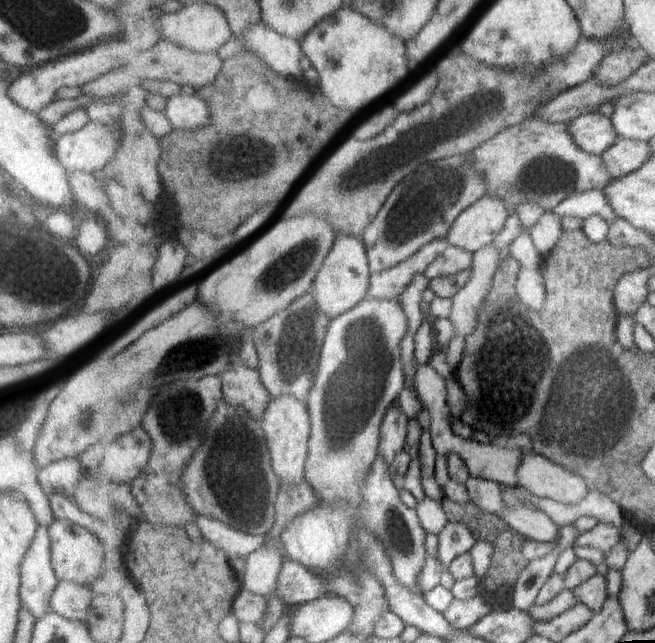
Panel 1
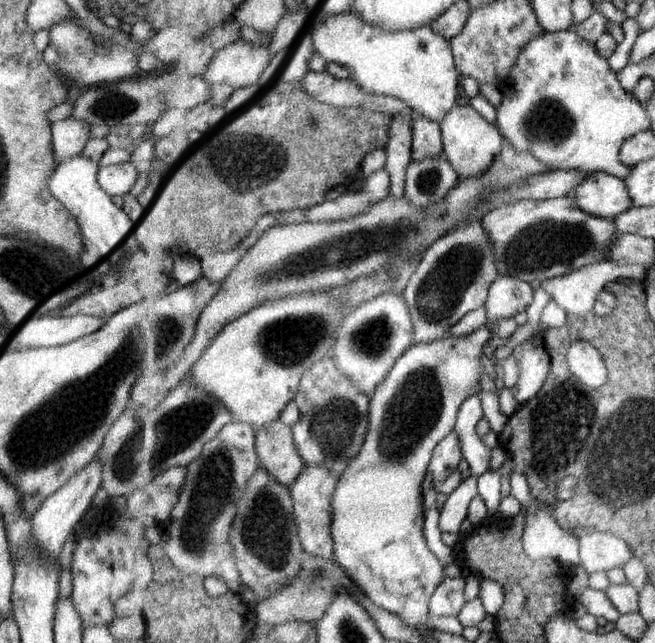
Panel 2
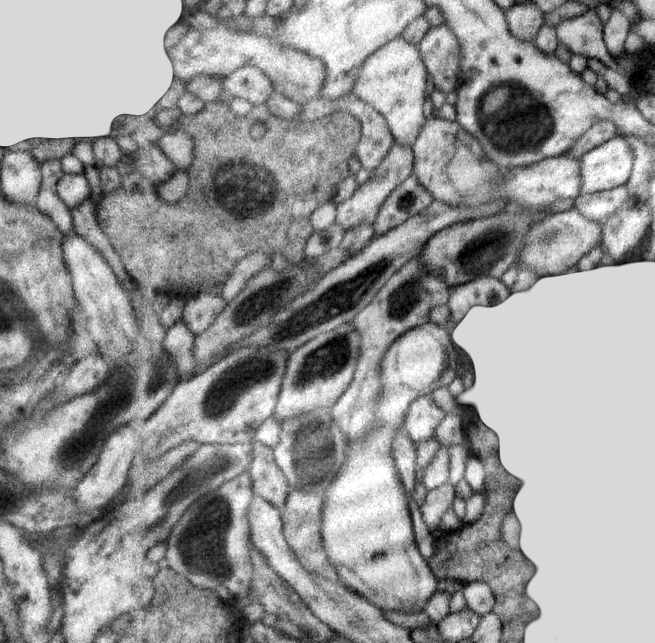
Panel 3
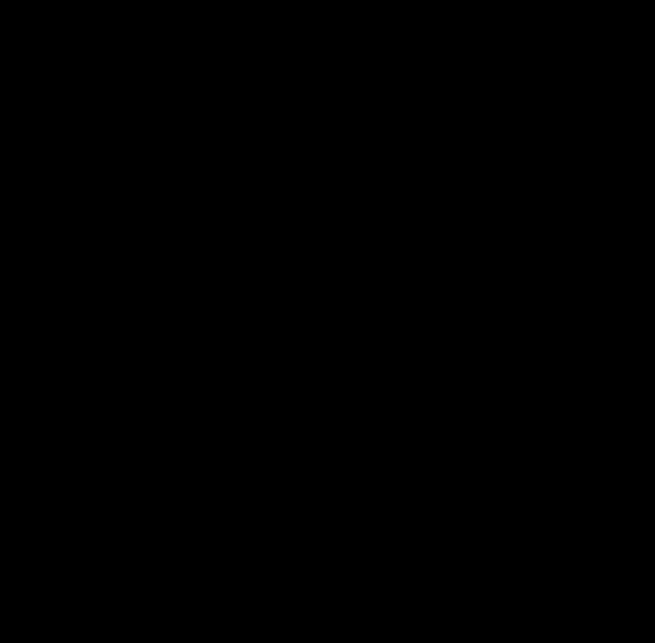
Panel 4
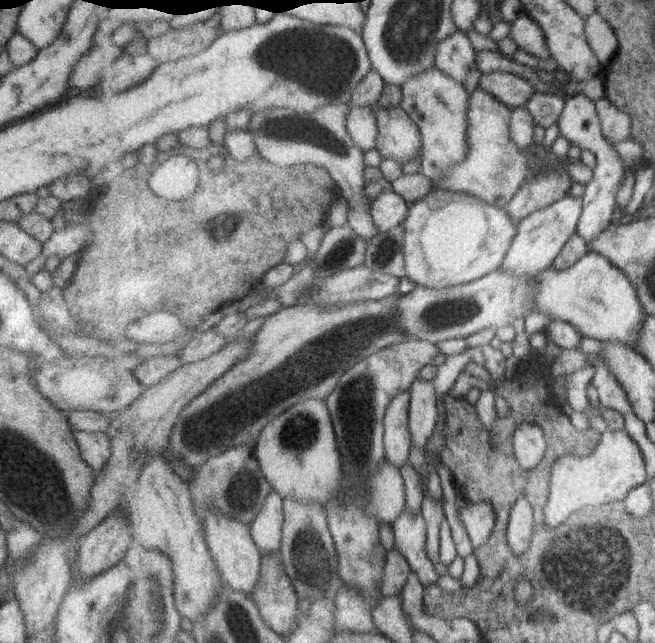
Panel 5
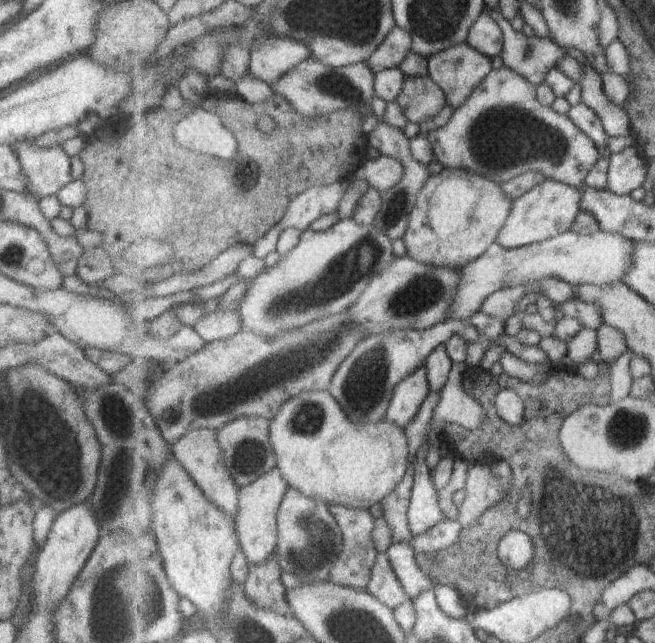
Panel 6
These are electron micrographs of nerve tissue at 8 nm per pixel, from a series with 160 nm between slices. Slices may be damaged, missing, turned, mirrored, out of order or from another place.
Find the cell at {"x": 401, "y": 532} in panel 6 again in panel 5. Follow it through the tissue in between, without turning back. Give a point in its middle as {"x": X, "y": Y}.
{"x": 410, "y": 536}

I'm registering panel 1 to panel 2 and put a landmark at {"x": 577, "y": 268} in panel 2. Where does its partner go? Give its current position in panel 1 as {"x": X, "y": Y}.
{"x": 536, "y": 209}

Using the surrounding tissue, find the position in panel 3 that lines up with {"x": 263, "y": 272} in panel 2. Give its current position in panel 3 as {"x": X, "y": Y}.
{"x": 260, "y": 298}

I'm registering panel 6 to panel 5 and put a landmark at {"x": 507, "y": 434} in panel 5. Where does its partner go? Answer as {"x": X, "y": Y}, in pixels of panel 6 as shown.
{"x": 525, "y": 397}

